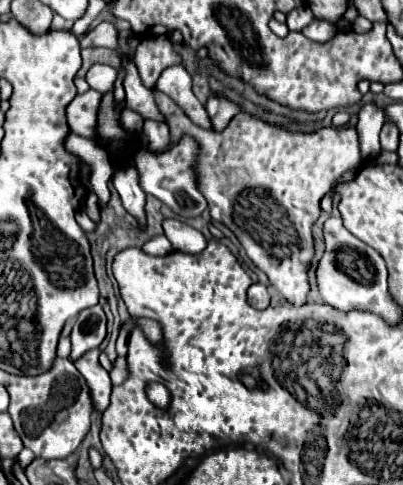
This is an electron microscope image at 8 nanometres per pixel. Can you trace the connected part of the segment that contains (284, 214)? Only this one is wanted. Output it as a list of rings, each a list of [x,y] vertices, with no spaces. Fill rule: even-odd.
[[[157,90],[153,94],[155,94],[157,108],[165,116],[165,122],[171,130],[169,148],[173,148],[183,136],[191,136],[199,144],[199,156],[195,164],[197,182],[207,200],[209,214],[213,216],[213,220],[223,222],[237,236],[237,240],[245,248],[245,254],[259,270],[267,274],[269,282],[279,290],[279,294],[283,294],[291,304],[303,306],[311,290],[307,280],[307,272],[315,256],[311,226],[321,214],[319,202],[331,190],[337,176],[341,176],[343,172],[351,170],[361,162],[355,128],[345,128],[345,130],[323,128],[313,134],[291,134],[249,114],[237,114],[229,122],[229,126],[217,134],[211,130],[197,128],[185,114],[181,114],[175,102],[171,102],[165,94]]]

